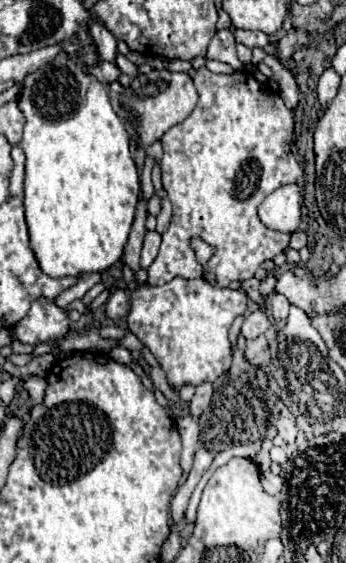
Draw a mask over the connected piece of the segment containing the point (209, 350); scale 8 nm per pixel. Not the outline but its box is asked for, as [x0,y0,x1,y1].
[127,278,247,392]

